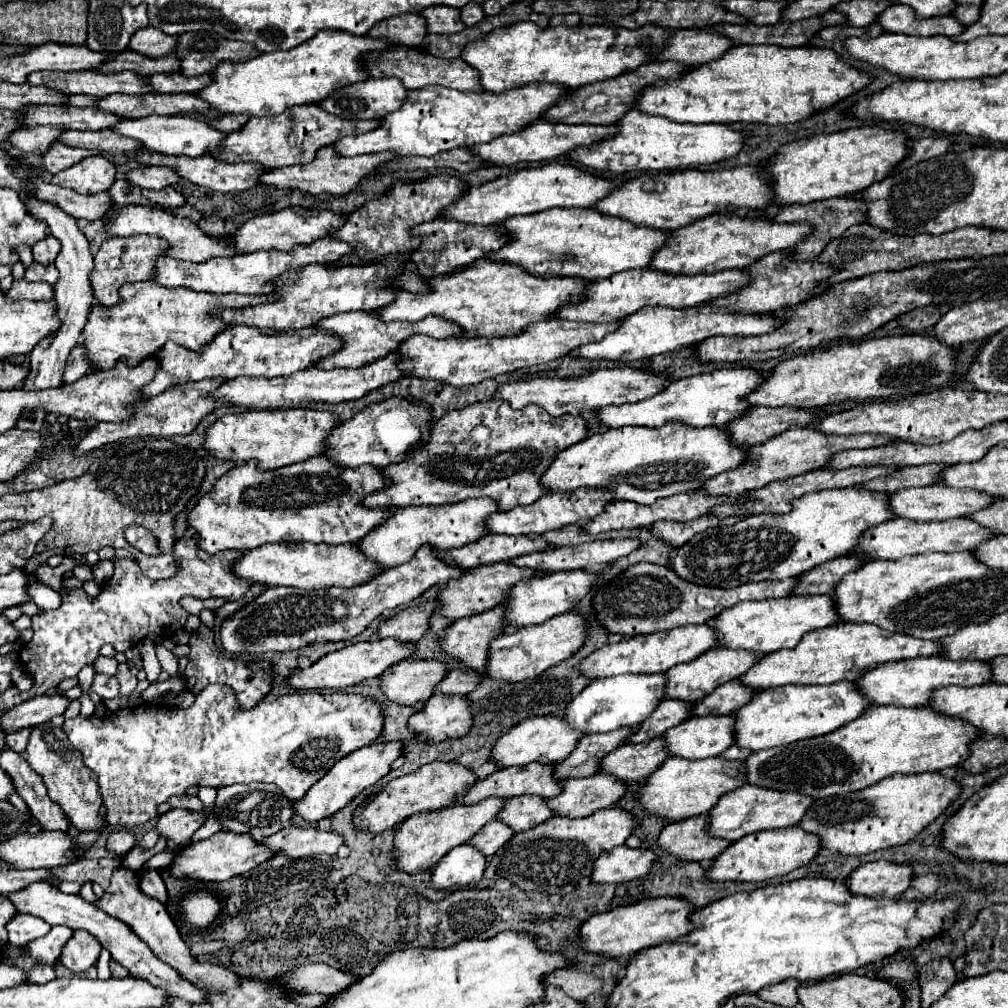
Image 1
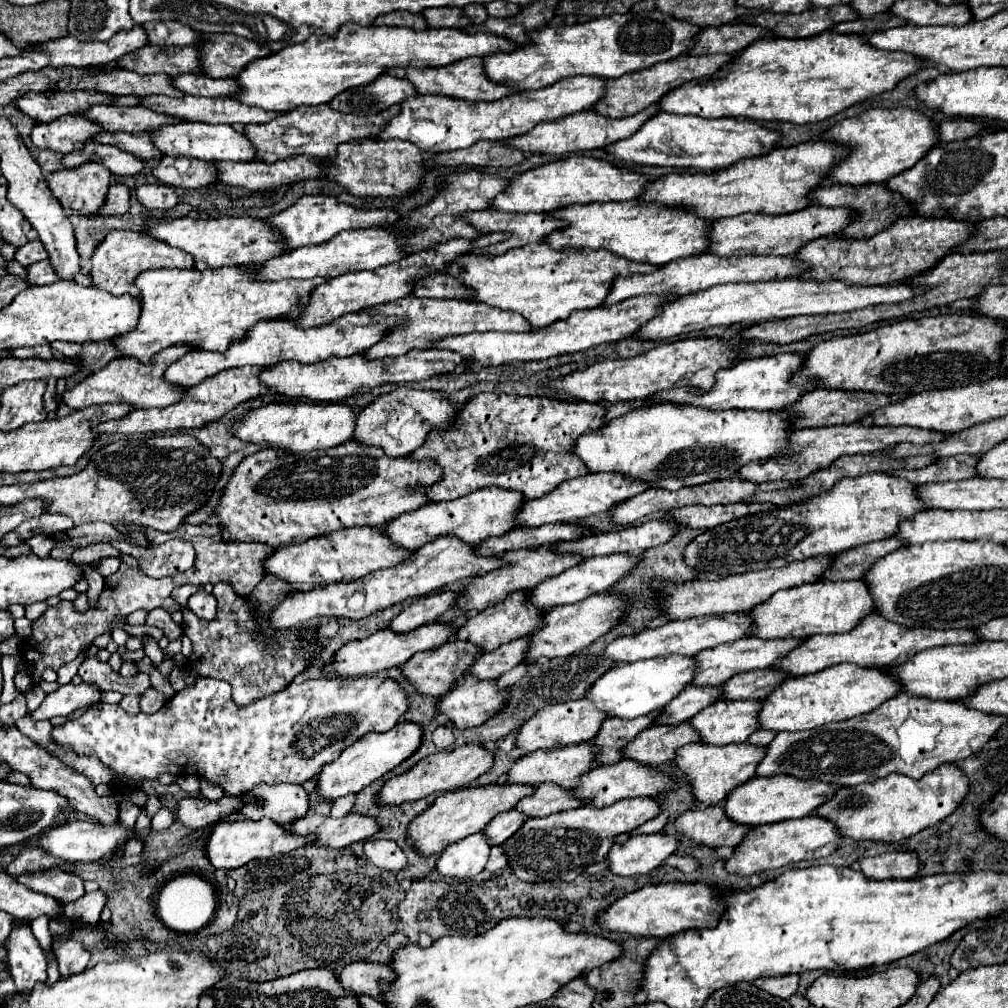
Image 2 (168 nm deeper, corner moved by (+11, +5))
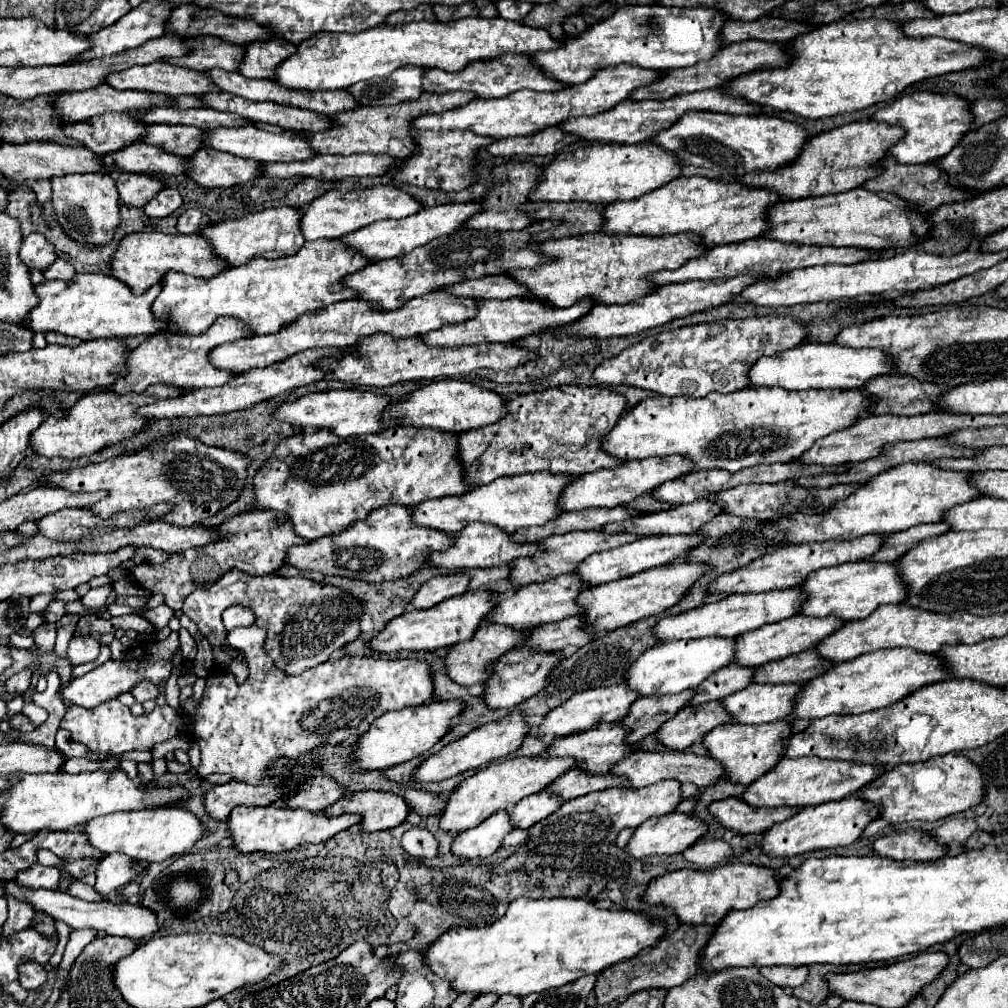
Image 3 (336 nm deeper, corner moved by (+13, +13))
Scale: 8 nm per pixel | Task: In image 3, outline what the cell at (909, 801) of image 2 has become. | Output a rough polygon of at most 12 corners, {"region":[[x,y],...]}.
{"region":[[965,755],[935,757],[945,771],[937,793],[917,795],[899,765],[859,797],[881,807],[891,825],[937,821],[979,805],[981,771]]}

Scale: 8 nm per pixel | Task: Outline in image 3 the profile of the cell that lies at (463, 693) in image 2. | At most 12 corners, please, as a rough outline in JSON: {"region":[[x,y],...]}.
{"region":[[513,649],[487,679],[489,707],[515,707],[547,687],[561,657]]}

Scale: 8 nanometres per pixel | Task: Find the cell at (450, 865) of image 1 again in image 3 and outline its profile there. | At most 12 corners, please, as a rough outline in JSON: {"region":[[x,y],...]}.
{"region":[[507,811],[459,833],[453,853],[461,859],[491,857],[513,831]]}

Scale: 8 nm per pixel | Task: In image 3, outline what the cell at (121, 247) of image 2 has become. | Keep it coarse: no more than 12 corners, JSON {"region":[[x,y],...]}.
{"region":[[127,235],[113,277],[145,293],[167,271],[215,277],[223,263],[205,237]]}

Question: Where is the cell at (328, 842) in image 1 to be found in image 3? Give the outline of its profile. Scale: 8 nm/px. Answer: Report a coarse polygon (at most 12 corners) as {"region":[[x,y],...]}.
{"region":[[361,791],[325,813],[363,813],[361,829],[401,825],[411,809],[401,795]]}

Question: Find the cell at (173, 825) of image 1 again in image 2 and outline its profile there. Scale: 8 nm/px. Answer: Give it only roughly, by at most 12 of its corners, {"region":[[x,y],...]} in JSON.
{"region":[[185,797],[173,817],[191,829],[203,829],[237,811],[233,797],[209,801]]}

